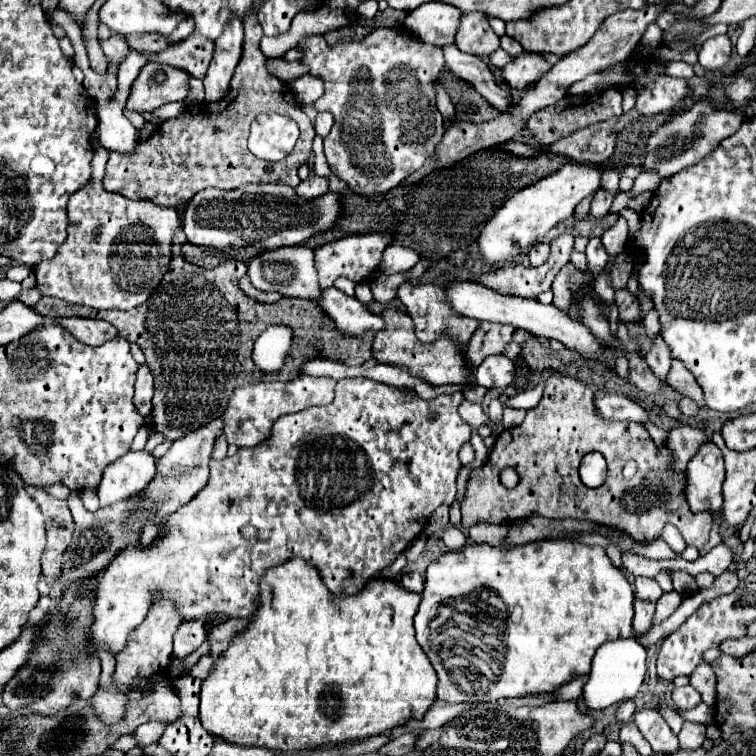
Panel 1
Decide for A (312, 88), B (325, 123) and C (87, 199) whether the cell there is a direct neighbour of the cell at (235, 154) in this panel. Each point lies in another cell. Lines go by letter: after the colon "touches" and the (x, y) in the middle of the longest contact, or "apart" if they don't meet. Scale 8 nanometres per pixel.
A: touches (293, 96)
B: touches (314, 129)
C: touches (131, 198)

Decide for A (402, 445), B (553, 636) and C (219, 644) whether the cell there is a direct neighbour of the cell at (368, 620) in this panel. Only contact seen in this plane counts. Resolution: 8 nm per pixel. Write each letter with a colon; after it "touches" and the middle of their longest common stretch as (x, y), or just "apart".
A: touches (318, 573)
B: touches (423, 649)
C: touches (233, 639)

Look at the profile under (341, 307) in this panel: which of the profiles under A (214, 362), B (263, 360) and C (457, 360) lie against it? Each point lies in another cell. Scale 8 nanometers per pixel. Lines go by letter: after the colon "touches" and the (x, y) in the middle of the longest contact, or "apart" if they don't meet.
A: touches (337, 327)
B: apart
C: touches (384, 324)

